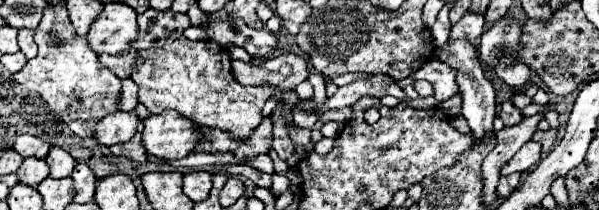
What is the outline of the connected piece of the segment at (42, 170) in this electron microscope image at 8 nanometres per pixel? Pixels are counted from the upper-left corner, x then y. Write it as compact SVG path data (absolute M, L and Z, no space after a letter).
M24 158L22 166L18 168L16 174L22 184L36 188L48 176L48 172L50 172L50 168L46 166L46 162L42 158Z

